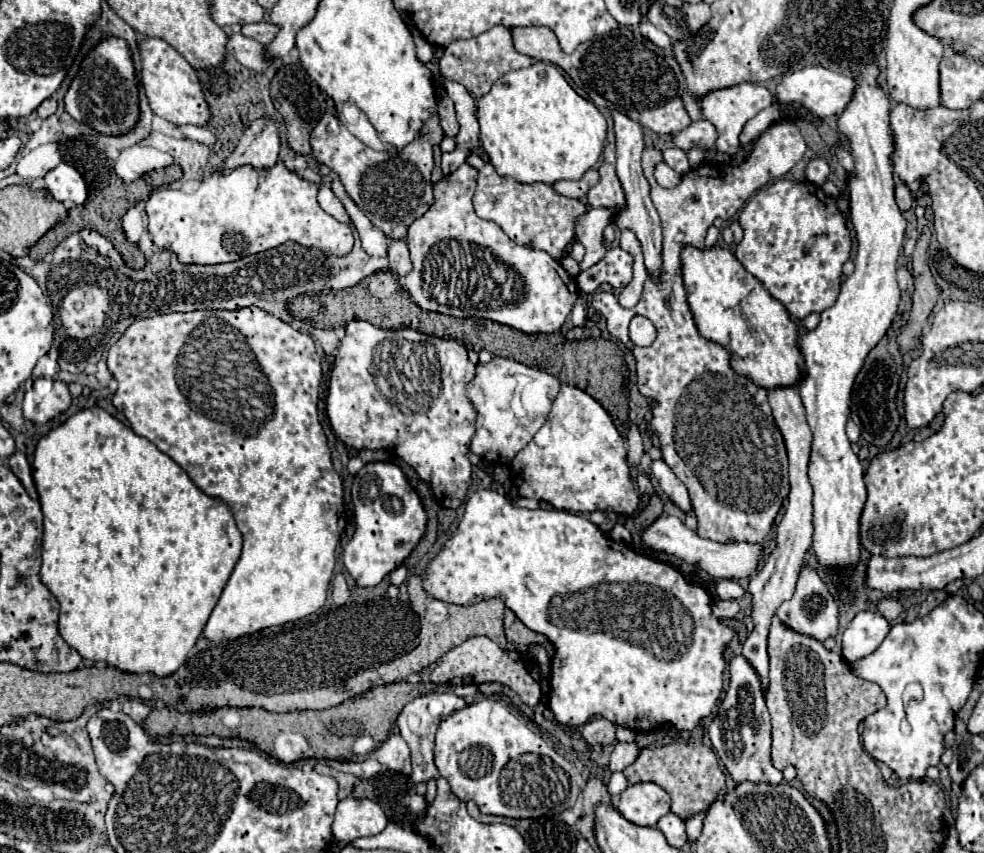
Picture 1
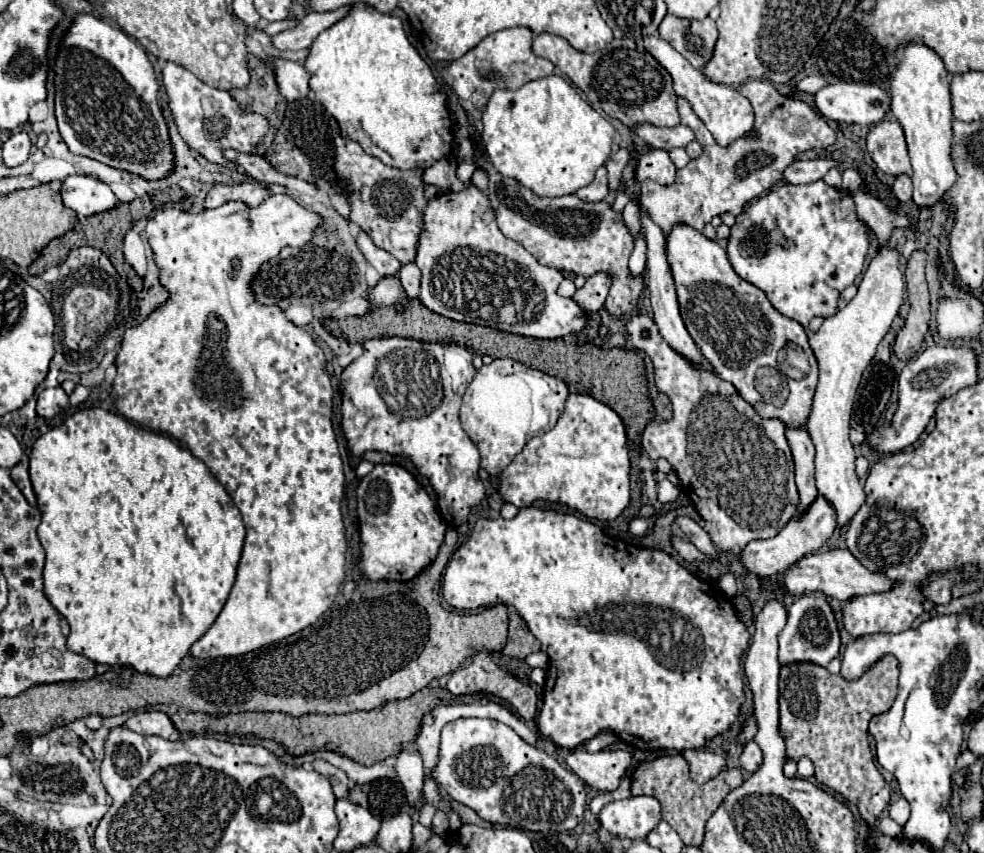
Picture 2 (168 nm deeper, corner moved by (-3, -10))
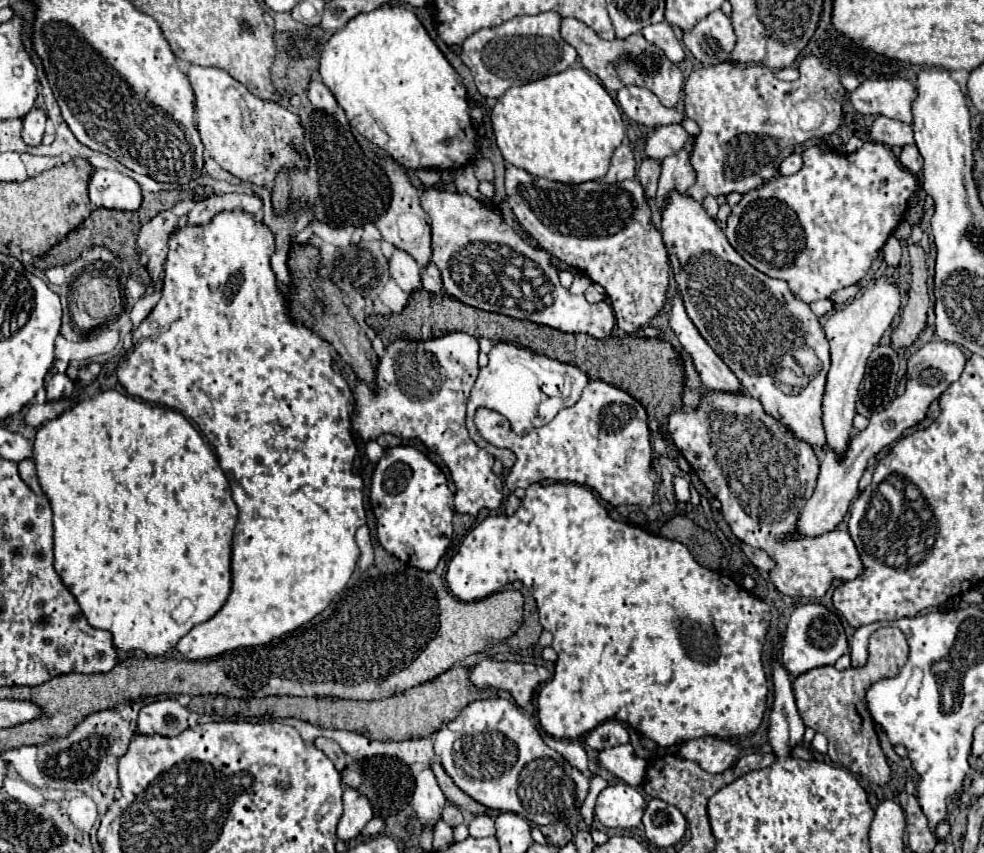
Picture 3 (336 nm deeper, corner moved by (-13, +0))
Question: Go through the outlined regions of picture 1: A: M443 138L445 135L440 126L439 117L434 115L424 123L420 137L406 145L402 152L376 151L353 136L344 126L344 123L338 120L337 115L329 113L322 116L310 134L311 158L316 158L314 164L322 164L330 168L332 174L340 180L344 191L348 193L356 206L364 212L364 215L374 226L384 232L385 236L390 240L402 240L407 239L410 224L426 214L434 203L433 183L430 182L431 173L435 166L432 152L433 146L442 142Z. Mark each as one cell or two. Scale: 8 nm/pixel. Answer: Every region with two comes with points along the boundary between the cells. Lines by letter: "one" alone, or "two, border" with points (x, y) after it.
A: one

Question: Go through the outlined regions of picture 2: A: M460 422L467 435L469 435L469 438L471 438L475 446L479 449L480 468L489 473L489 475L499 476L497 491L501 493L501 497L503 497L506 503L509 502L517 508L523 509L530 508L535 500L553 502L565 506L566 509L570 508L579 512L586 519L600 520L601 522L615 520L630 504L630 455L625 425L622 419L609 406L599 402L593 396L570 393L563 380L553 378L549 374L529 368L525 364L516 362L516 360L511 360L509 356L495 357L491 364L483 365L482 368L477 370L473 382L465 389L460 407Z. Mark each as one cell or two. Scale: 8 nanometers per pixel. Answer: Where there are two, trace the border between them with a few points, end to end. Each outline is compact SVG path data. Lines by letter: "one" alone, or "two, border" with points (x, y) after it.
A: two, border (570, 393), (554, 425), (533, 437), (512, 458), (499, 476)

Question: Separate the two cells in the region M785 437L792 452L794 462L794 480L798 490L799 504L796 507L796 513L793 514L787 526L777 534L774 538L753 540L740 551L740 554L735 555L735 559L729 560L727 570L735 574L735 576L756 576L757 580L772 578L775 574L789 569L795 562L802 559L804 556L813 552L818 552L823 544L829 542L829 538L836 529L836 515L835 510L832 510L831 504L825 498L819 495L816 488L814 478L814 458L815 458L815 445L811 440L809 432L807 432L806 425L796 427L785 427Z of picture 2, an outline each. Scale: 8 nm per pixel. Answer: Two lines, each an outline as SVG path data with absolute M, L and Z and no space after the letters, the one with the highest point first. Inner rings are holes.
M806 425L785 427L785 437L792 452L794 480L799 496L799 504L793 516L802 517L820 496L814 478L815 445L807 432Z
M818 496L814 505L810 506L802 517L791 517L787 526L774 538L753 540L735 555L735 559L729 560L727 570L735 576L756 576L757 580L772 578L775 574L789 569L795 562L813 552L818 552L823 544L829 542L829 538L836 529L835 510L825 498Z

